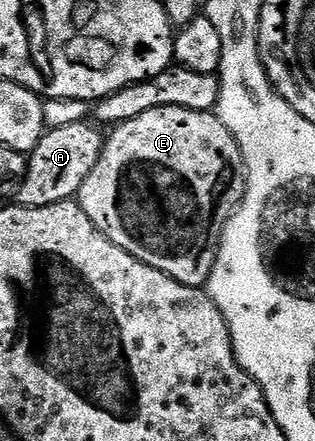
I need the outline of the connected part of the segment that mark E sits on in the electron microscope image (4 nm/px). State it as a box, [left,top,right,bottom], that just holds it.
[78,107,246,288]

